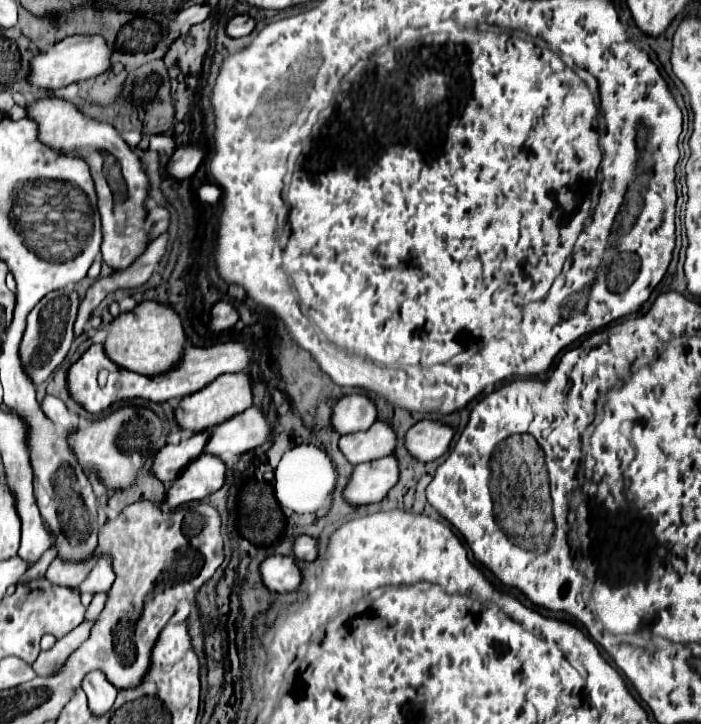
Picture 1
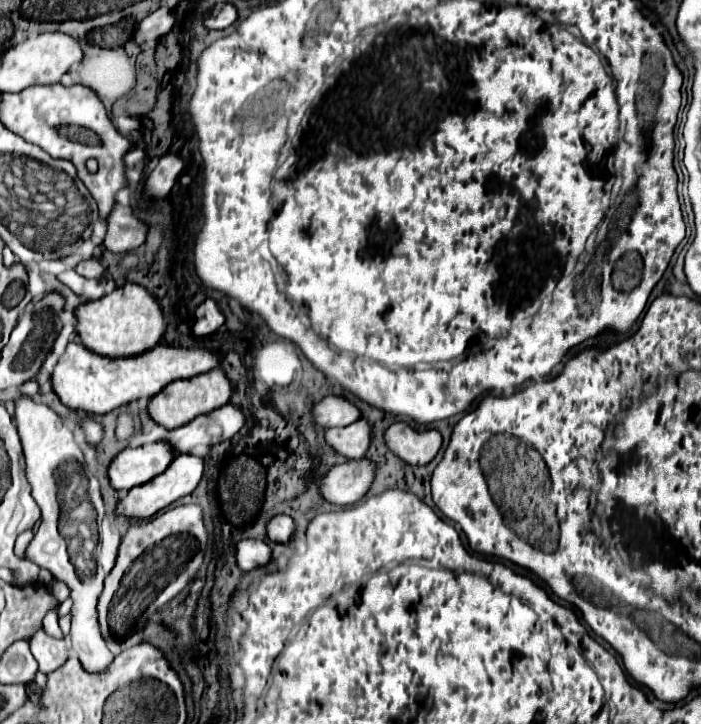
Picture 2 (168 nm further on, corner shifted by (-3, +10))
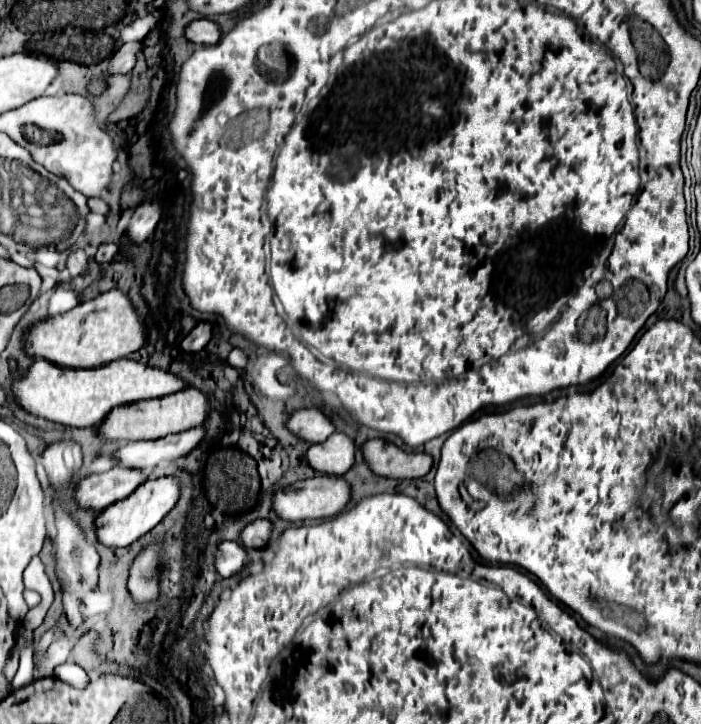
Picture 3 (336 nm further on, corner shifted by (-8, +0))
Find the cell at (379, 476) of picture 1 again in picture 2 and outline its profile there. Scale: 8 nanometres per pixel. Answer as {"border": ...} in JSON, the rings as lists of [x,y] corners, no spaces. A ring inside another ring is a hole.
{"border":[[[371,459],[345,461],[335,465],[321,479],[321,493],[333,505],[353,505],[367,495],[371,481],[375,479],[375,463]]]}

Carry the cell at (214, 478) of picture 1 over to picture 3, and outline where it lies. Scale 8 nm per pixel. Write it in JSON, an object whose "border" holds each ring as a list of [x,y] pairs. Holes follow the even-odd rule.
{"border":[[[160,477],[160,479],[144,481],[132,495],[128,495],[128,499],[120,499],[108,505],[94,517],[98,541],[112,549],[128,547],[130,543],[146,535],[154,525],[158,525],[164,519],[164,515],[176,505],[178,495],[180,495],[180,485],[178,485],[178,479],[174,477]]]}

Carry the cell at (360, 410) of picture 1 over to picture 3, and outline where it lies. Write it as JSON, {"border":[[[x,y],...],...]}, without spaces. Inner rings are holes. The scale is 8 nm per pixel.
{"border":[[[298,409],[288,417],[286,423],[288,431],[308,443],[322,443],[328,439],[336,429],[332,421],[318,409]]]}

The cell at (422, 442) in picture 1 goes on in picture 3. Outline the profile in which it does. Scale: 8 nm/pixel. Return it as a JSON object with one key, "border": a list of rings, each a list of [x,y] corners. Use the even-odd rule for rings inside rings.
{"border":[[[370,439],[362,445],[366,465],[376,473],[390,479],[418,479],[432,467],[432,457],[426,453],[406,453],[384,439]]]}

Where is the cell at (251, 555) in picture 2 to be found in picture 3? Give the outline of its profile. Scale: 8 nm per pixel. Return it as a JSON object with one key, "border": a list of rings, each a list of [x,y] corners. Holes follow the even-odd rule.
{"border":[[[222,541],[216,549],[216,573],[220,577],[234,577],[246,565],[246,551],[236,541]]]}

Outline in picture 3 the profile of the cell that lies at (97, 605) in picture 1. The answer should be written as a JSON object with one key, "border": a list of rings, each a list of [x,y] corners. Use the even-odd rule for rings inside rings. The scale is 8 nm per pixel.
{"border":[[[61,637],[61,640],[53,642],[48,647],[42,663],[40,665],[34,665],[34,679],[52,677],[54,675],[54,669],[66,661],[72,645],[74,645],[74,641],[68,639],[68,637]]]}

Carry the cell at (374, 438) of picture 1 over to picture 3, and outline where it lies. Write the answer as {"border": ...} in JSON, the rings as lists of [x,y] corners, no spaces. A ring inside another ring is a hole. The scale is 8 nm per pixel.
{"border":[[[332,433],[324,443],[308,447],[306,461],[314,471],[340,477],[354,463],[354,443],[344,433]]]}

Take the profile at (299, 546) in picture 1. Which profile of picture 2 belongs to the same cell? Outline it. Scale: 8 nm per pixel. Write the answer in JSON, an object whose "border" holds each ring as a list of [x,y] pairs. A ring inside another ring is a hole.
{"border":[[[277,515],[267,525],[267,535],[275,543],[289,543],[295,533],[295,521],[287,515]]]}

